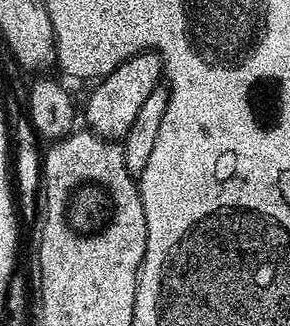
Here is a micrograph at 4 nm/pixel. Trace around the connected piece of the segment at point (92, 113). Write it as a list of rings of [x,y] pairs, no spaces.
[[[143,49],[127,54],[117,67],[93,84],[94,92],[86,99],[85,126],[104,139],[125,139],[128,129],[132,129],[132,121],[136,121],[136,113],[140,113],[140,105],[144,105],[148,93],[159,87],[163,79],[162,56],[157,51]]]

